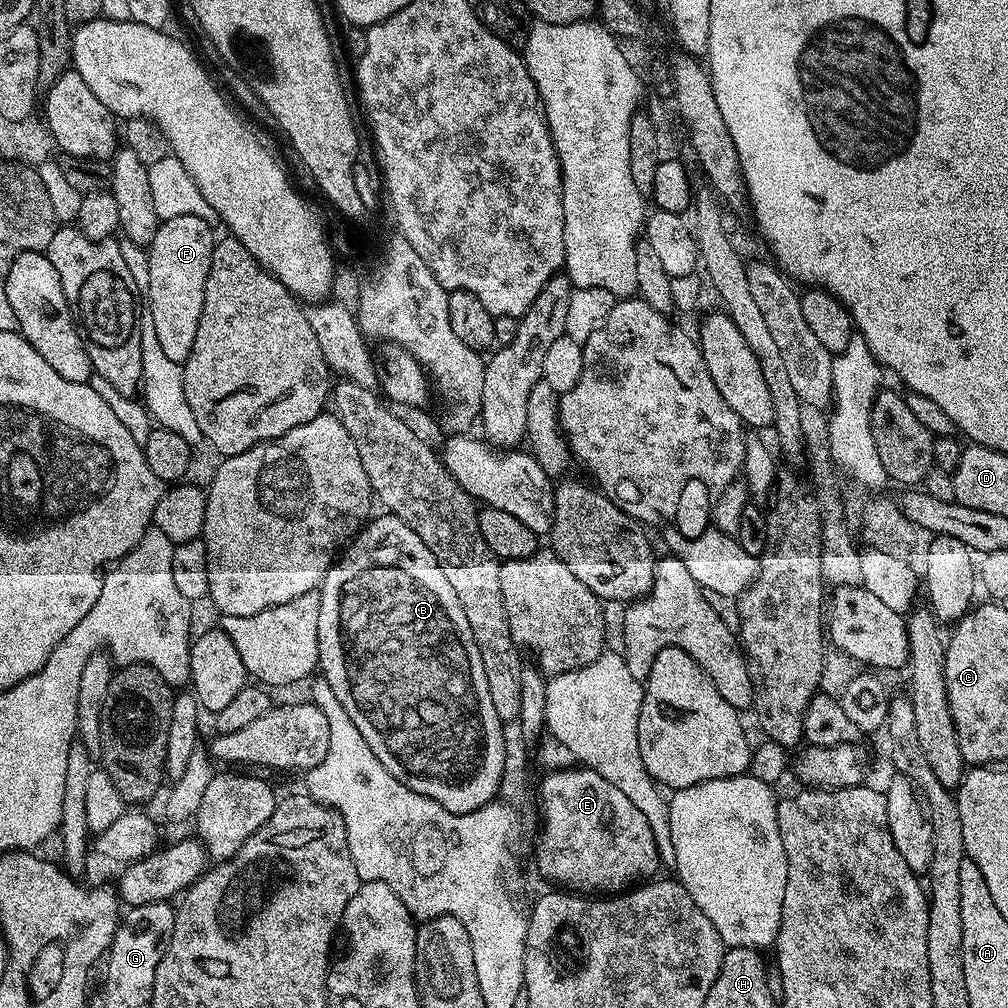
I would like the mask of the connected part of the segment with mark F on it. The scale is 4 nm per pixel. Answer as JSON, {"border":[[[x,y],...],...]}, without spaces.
{"border":[[[183,215],[161,221],[156,228],[154,238],[147,245],[150,268],[150,284],[146,293],[146,310],[153,319],[155,338],[166,358],[183,365],[193,349],[198,322],[201,321],[202,306],[205,304],[205,284],[209,276],[210,262],[213,258],[216,234],[211,221],[197,218],[194,215]]]}

